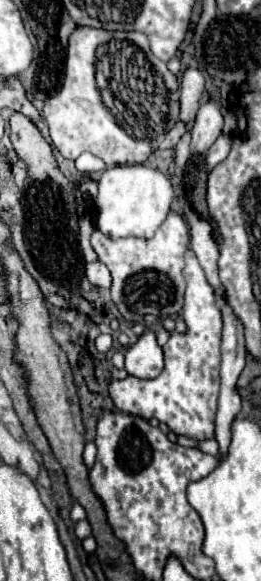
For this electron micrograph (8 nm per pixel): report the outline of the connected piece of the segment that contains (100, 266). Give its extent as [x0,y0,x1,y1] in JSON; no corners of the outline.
[85,262,111,288]

